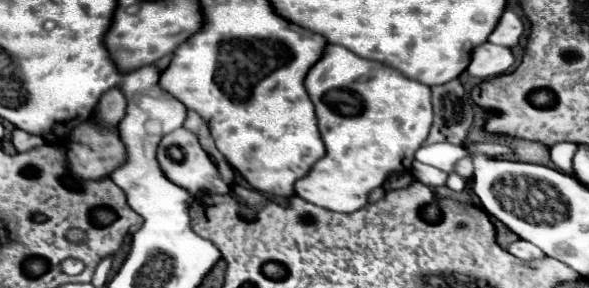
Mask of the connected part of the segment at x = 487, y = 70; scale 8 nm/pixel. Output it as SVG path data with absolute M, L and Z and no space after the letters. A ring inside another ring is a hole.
M483 43L473 49L471 65L467 67L467 73L479 79L489 79L503 75L511 65L515 63L515 57L509 47Z

